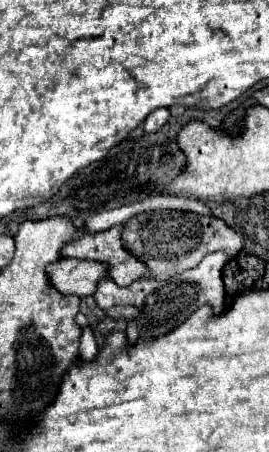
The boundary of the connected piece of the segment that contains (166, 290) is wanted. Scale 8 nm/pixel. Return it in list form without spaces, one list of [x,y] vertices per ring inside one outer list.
[[[212,252],[212,254],[204,256],[204,260],[196,268],[184,270],[184,272],[168,278],[166,282],[138,280],[138,282],[132,282],[128,288],[122,288],[122,286],[114,284],[112,278],[108,278],[98,284],[94,300],[102,310],[108,310],[112,306],[128,306],[128,304],[136,306],[140,312],[136,318],[140,336],[158,338],[158,336],[164,336],[164,334],[172,332],[174,328],[178,328],[200,306],[210,306],[214,310],[214,316],[222,314],[224,298],[226,298],[224,282],[222,282],[222,266],[226,264],[226,260],[228,260],[226,254]]]

